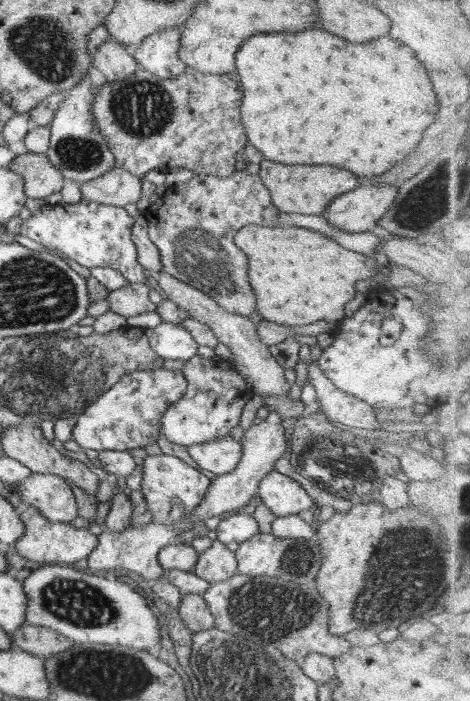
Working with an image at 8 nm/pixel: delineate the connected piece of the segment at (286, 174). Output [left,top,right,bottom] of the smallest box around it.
[259,160,361,215]

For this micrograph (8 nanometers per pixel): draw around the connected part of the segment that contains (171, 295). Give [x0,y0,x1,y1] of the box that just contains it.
[152,270,292,398]

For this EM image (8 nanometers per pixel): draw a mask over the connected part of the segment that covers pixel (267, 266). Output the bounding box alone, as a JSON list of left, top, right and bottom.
[234,223,380,326]

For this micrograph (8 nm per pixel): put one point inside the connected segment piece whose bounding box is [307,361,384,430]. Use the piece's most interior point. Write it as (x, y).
(340, 406)

